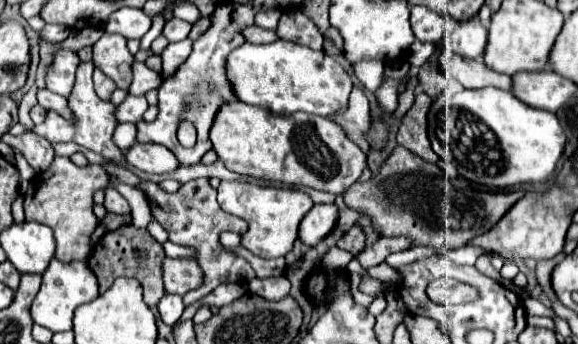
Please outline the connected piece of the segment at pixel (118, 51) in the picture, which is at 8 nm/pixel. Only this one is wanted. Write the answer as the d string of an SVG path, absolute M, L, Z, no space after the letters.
M103 33L103 37L93 45L93 63L109 79L113 79L119 89L129 89L133 79L133 55L127 49L125 37Z

